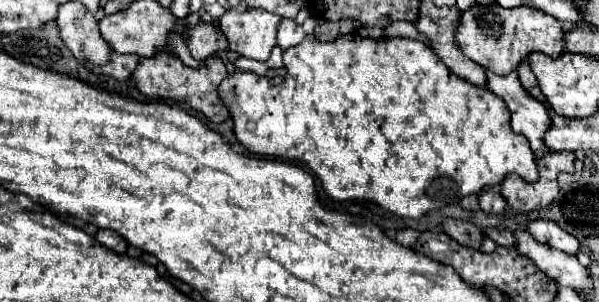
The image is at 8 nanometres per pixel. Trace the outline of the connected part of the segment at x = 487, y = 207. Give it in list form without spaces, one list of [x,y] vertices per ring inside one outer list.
[[[484,188],[484,192],[480,192],[478,200],[480,200],[480,208],[484,212],[500,214],[506,208],[506,200],[502,198],[502,194],[500,194],[498,188]]]

